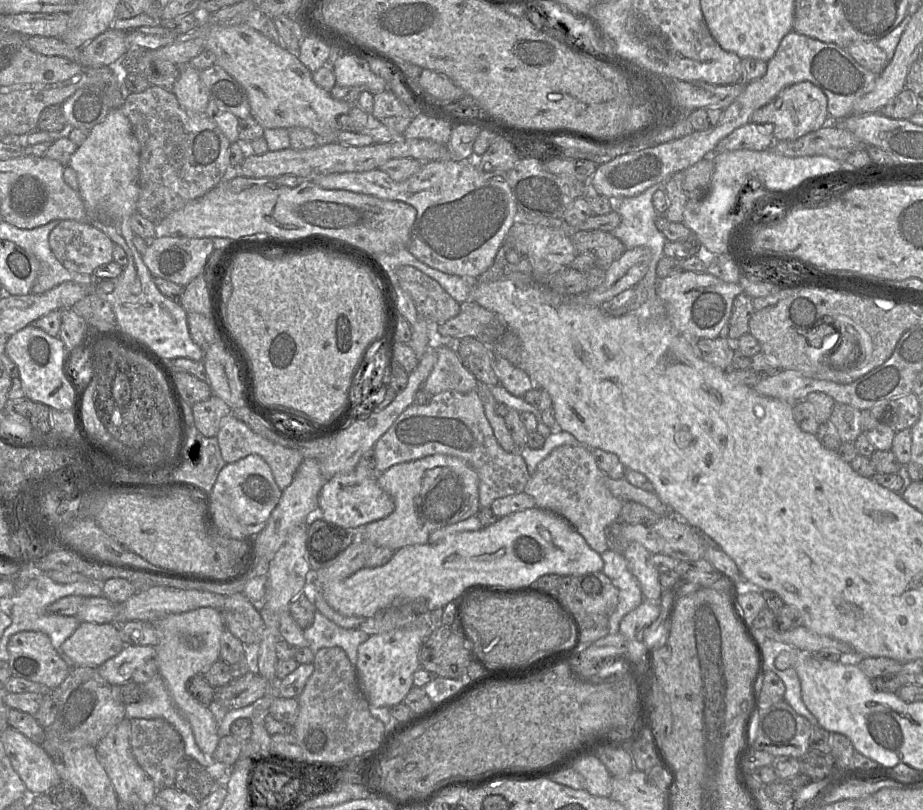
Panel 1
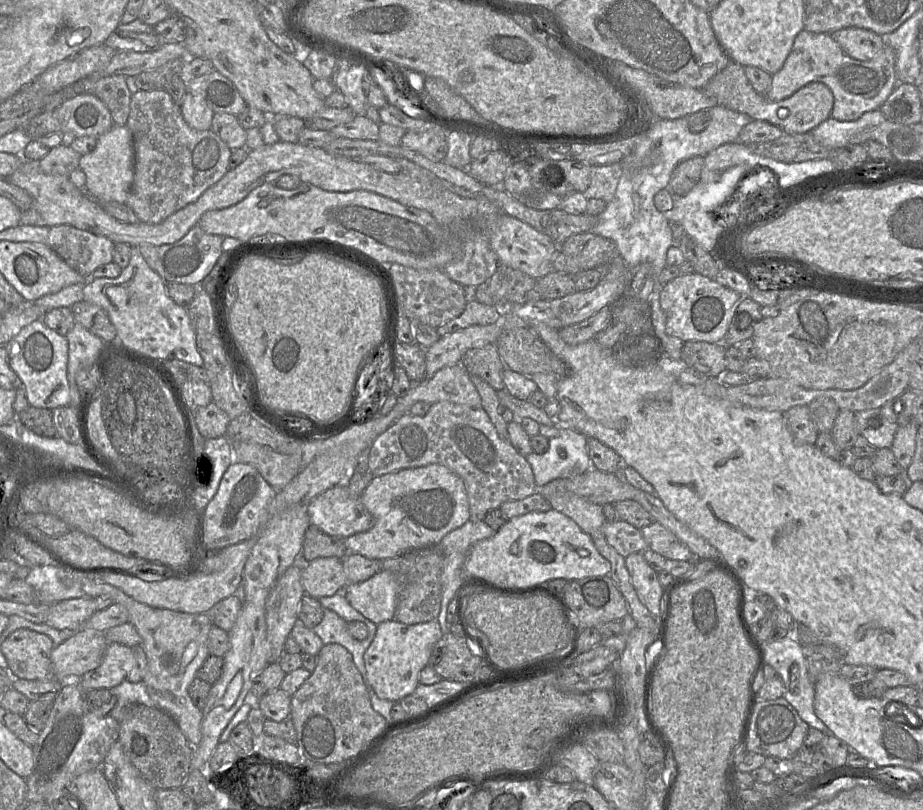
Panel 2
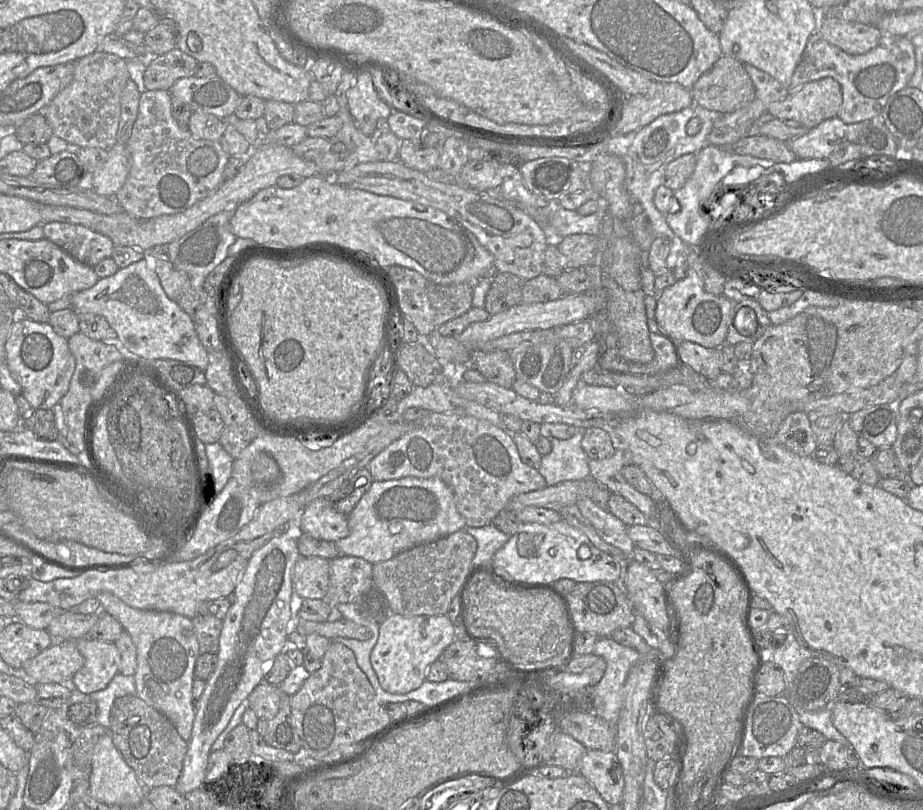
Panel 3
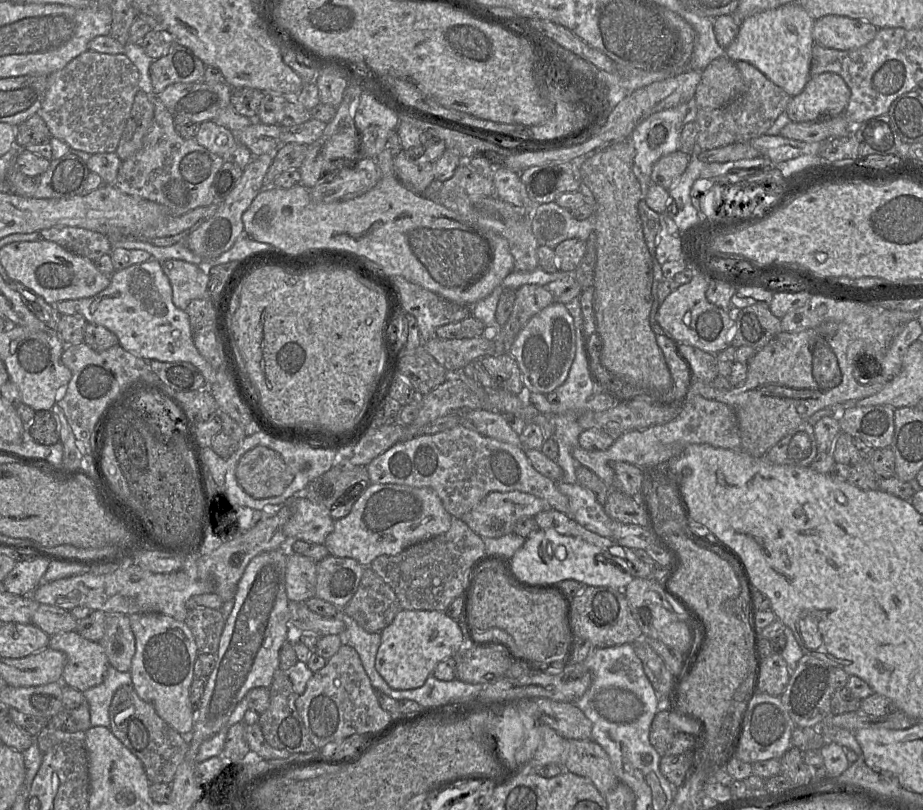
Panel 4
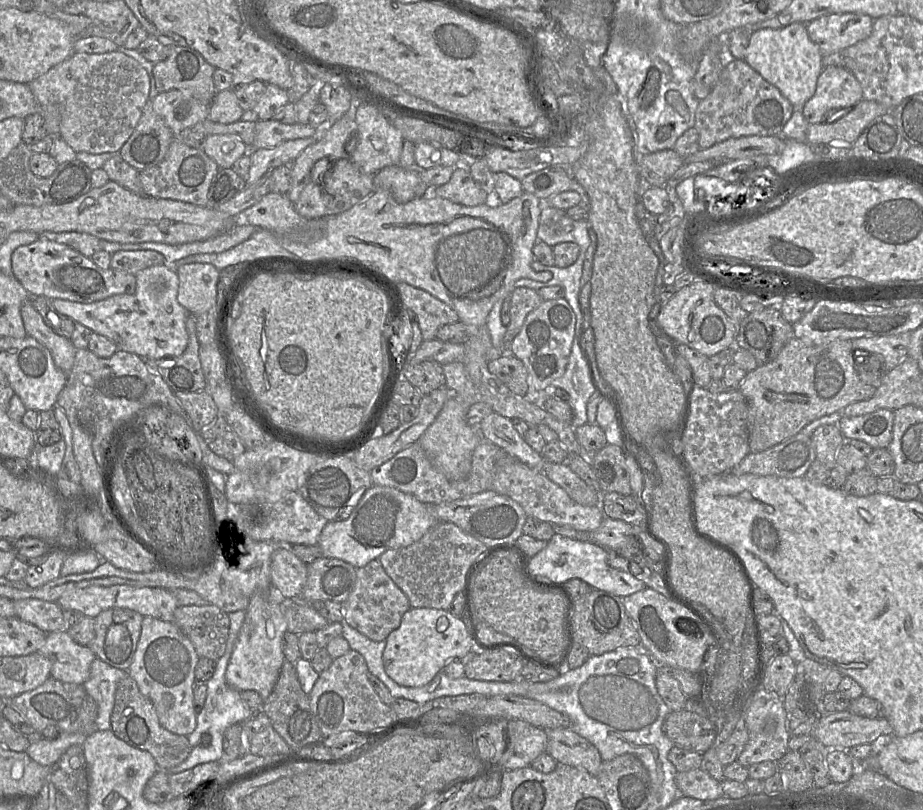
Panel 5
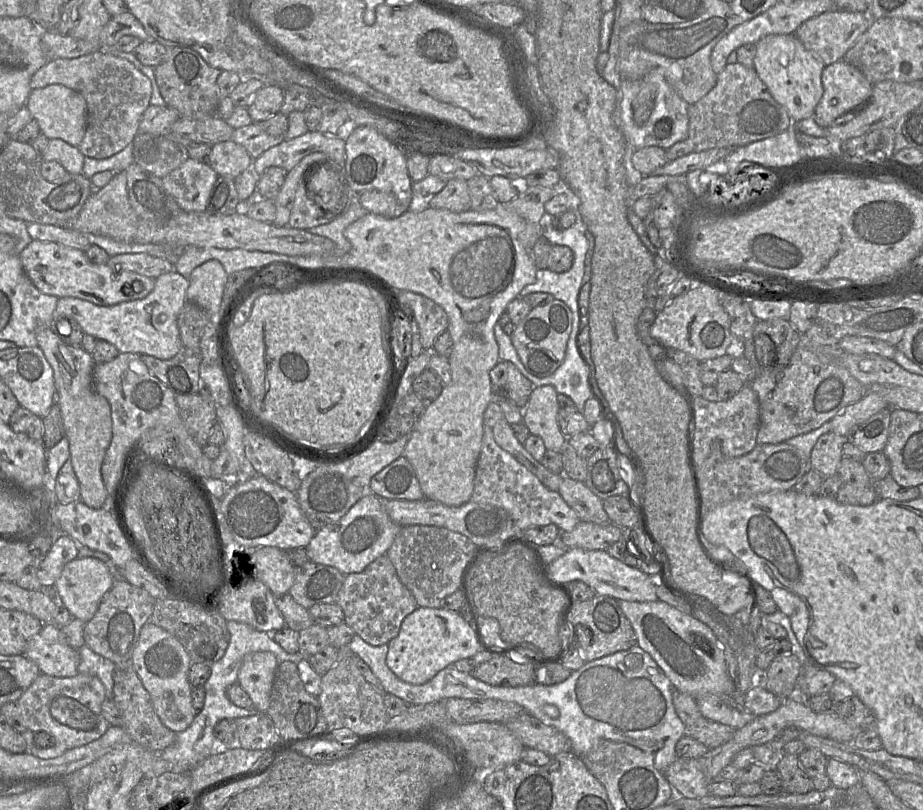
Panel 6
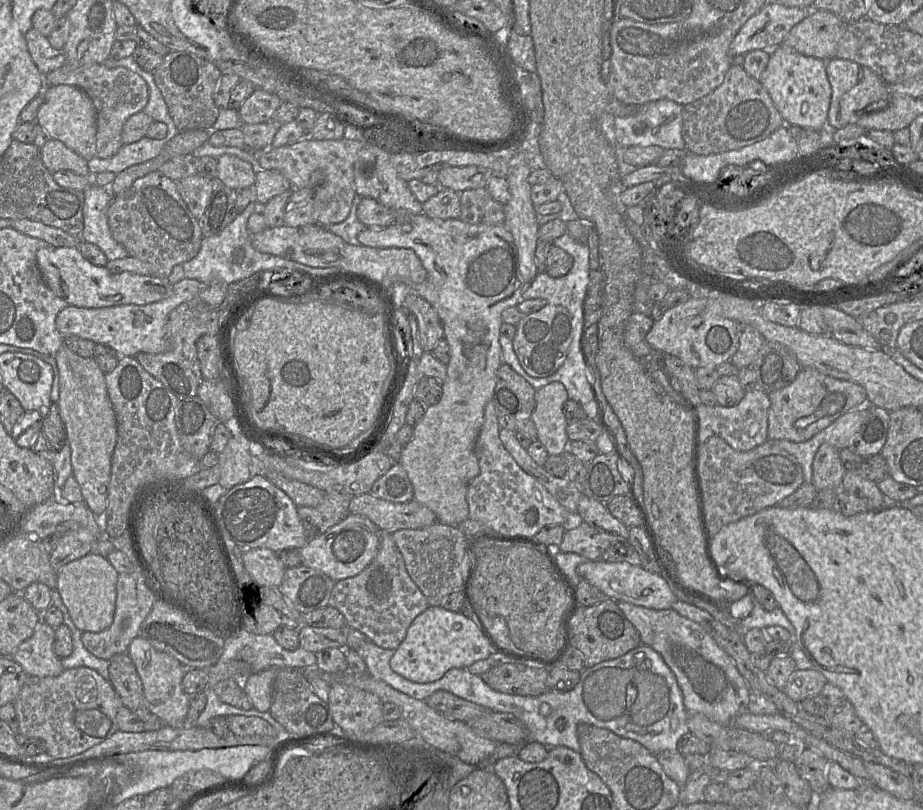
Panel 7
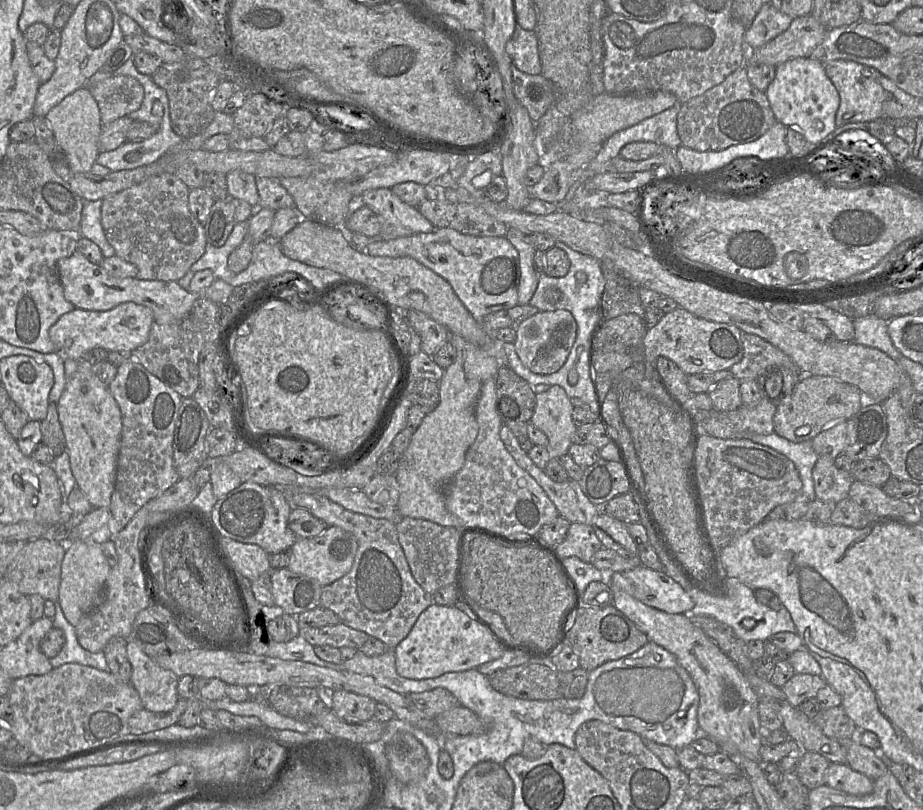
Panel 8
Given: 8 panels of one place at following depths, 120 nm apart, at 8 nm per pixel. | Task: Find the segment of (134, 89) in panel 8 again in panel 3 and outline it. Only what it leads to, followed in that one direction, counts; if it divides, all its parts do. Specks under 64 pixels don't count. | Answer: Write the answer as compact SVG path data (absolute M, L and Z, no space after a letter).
M95 51L73 63L75 68L72 81L39 113L46 117L53 134L67 143L78 145L81 148L96 147L109 150L117 143L116 134L121 114L121 93L130 79L127 62L117 55Z

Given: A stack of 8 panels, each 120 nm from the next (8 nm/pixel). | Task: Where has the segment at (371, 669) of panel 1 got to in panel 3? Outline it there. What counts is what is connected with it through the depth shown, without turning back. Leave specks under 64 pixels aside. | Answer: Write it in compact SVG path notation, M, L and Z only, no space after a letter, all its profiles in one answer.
M390 614L379 625L379 637L370 654L370 662L385 691L406 694L422 685L430 665L455 640L454 625L447 615L407 617Z

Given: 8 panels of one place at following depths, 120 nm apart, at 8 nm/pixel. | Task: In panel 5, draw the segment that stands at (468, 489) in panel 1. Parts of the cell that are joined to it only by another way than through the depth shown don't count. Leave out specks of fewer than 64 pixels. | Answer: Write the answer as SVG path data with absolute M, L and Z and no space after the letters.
M373 485L363 494L349 518L326 524L318 546L323 557L340 559L359 569L387 550L404 548L420 540L437 523L430 505L398 489Z

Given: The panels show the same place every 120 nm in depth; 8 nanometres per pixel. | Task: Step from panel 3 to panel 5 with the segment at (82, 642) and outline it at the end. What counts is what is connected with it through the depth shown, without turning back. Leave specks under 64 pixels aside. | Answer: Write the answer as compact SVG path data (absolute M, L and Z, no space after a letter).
M59 630L46 633L46 640L38 650L51 662L51 677L65 683L84 684L90 674L90 666L96 658L95 653L88 645L76 643L67 630Z

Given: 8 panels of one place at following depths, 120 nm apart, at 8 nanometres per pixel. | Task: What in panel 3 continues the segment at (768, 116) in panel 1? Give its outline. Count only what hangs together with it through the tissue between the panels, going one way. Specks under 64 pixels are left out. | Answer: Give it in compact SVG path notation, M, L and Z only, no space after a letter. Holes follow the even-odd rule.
M724 54L690 90L695 104L719 113L735 112L755 98L755 88L744 64ZM824 77L807 82L798 91L789 92L783 100L772 102L768 106L767 112L779 120L795 120L800 122L803 127L812 129L827 119L837 117L841 105L840 84L831 77Z

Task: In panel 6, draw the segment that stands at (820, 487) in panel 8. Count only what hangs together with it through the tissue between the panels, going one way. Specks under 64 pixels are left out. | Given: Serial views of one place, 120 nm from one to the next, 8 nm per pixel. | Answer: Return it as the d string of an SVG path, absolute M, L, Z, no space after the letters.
M832 431L822 434L811 451L811 468L819 472L823 478L837 474L840 461L843 458L844 441L844 437Z

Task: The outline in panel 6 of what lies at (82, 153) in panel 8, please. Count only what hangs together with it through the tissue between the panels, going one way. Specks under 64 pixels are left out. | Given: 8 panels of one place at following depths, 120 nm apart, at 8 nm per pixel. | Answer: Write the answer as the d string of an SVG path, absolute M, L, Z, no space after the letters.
M52 84L32 90L25 106L49 139L62 139L75 147L81 144L87 126L87 104L81 93L62 84Z

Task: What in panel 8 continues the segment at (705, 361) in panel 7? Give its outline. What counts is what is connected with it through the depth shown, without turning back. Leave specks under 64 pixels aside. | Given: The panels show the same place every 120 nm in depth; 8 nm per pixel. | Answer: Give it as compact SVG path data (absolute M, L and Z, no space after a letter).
M682 307L665 313L644 337L646 364L655 367L655 360L664 356L673 361L686 375L728 370L743 357L742 331L730 324L700 318Z

